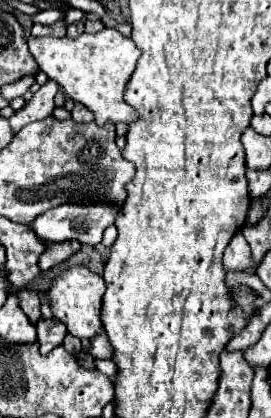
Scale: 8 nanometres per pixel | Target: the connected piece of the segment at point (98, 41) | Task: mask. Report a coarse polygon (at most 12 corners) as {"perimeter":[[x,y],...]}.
{"perimeter":[[113,28],[31,38],[39,70],[73,102],[129,124],[139,48]]}

